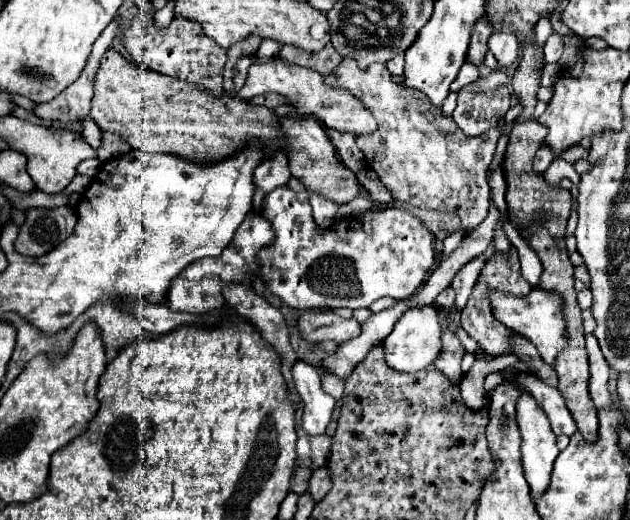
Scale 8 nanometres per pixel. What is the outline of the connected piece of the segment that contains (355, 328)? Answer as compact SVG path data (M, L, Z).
M320 311L320 313L304 313L298 321L300 333L306 341L318 343L318 341L336 341L338 345L358 337L362 333L362 327L356 319L342 319L334 311Z

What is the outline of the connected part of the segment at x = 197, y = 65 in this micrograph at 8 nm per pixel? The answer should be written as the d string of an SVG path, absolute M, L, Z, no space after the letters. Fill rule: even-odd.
M136 17L134 23L124 31L124 47L130 51L132 59L142 69L154 69L158 73L196 83L214 95L222 93L222 69L226 63L226 49L214 45L210 37L202 31L202 27L194 21L186 21L182 17L172 19L172 23L164 29L158 29L154 23L148 23L142 17Z

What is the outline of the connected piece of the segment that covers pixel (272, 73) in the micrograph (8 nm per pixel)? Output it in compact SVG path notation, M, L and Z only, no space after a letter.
M254 57L254 63L248 69L246 83L238 91L238 97L250 99L250 95L262 95L262 93L268 93L268 91L284 95L290 103L296 103L298 115L302 115L302 117L312 117L314 115L314 119L318 119L326 127L348 131L352 135L372 133L376 129L376 121L374 121L372 113L348 89L326 85L324 77L318 71L292 65L292 63L288 63L280 57L270 57L270 59Z

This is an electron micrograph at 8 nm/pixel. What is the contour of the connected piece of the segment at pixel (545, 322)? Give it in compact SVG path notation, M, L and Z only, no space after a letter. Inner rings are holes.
M532 287L532 291L526 297L514 297L514 295L504 295L504 293L492 293L492 311L498 321L508 325L514 333L526 337L528 341L534 343L538 353L548 365L554 365L554 359L562 349L566 349L566 319L562 317L562 297L558 293L550 293L538 287Z

